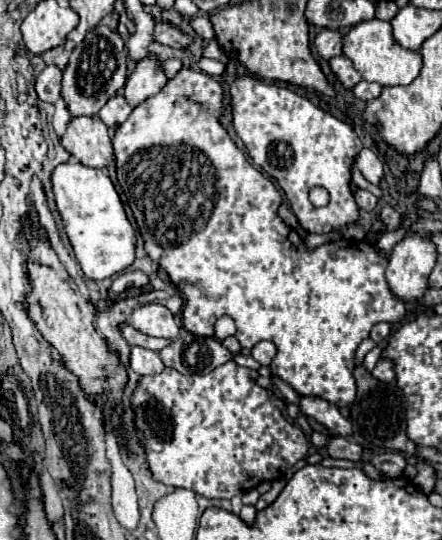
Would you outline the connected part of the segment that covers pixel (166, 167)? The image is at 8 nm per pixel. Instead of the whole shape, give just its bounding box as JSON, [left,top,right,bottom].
[113,69,405,409]

